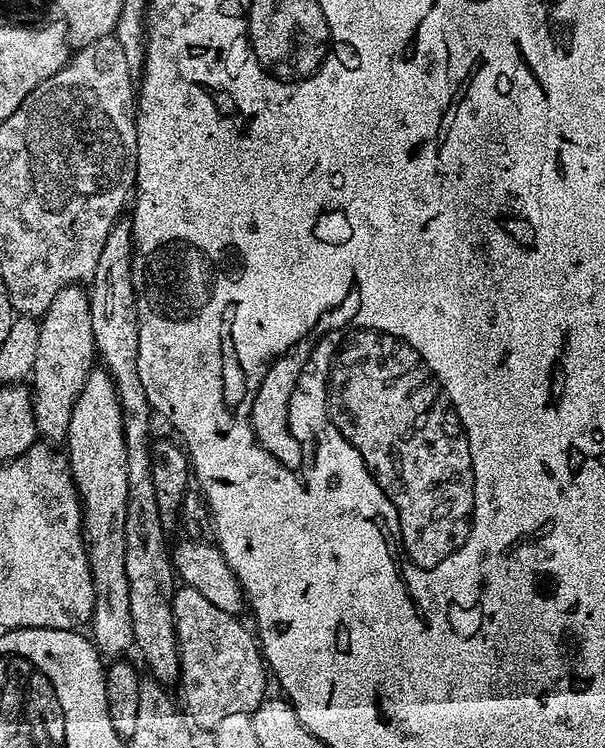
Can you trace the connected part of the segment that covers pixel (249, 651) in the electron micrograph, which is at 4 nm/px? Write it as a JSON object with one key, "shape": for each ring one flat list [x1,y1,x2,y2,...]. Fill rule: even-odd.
{"shape":[[187,586,177,587,172,596,172,613,180,647,180,679,178,682,180,686,184,686,182,704,191,723,197,729,212,730,215,729,218,722,222,722,222,718,230,718,230,714,255,712,258,705,266,698,267,692,264,691,268,688,270,676,266,671,257,637,253,635,250,628,250,633,248,633,247,626,239,624,236,616,226,614,226,610,218,610,218,606,214,606,214,602,202,598,202,594,198,594,198,590]]}

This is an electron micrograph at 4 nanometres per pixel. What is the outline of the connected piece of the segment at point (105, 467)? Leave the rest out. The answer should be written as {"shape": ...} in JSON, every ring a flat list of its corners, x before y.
{"shape":[[93,367,92,373,78,394,74,414,66,437,66,455,72,471,72,480,80,494,84,514,84,542,88,549,88,561,92,567,92,581,96,591,96,605,90,621,90,639,105,657,120,656,133,647,132,619,130,618,130,590,126,578,126,502,127,502,127,446,123,432,123,408,119,402,115,382,103,367]]}

